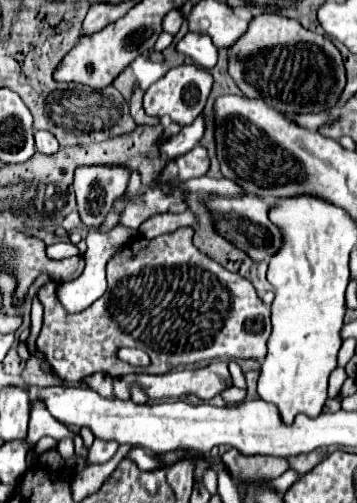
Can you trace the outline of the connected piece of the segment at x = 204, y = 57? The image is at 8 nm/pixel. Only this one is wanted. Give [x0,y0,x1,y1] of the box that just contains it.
[176,32,218,68]

